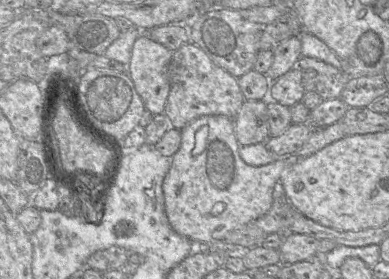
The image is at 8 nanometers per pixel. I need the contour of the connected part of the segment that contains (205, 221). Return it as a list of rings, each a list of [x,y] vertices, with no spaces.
[[[205,115],[193,120],[181,129],[180,148],[172,156],[170,169],[163,181],[165,211],[171,227],[194,244],[223,240],[229,232],[254,222],[269,212],[281,176],[287,167],[343,137],[345,131],[339,120],[327,127],[313,129],[308,140],[295,153],[277,158],[267,165],[251,166],[240,157],[233,119],[223,115]]]

